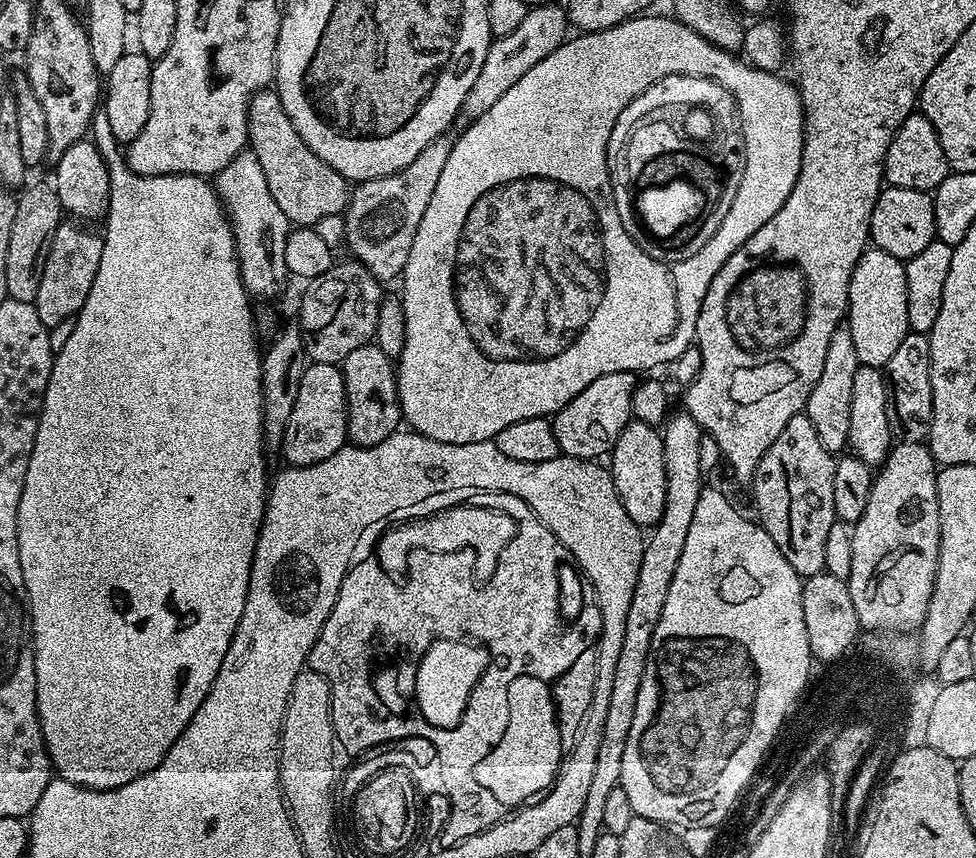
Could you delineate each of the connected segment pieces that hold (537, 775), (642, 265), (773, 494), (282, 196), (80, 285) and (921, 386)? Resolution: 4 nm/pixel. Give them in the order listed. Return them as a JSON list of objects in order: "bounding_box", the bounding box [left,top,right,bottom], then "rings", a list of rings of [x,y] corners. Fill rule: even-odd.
[{"bounding_box":[480,688,562,806],"rings":[[[540,688],[540,700],[532,694],[528,704],[520,704],[520,708],[516,708],[516,716],[512,716],[512,724],[508,724],[504,744],[500,744],[484,764],[480,764],[480,788],[488,784],[487,795],[491,799],[500,804],[516,804],[512,806],[520,806],[539,797],[552,787],[560,771],[560,734],[562,724],[552,724],[552,704],[548,704],[548,692]]]},{"bounding_box":[394,14,804,444],"rings":[[[641,14],[610,30],[573,35],[562,46],[558,46],[554,54],[542,58],[542,62],[538,62],[534,70],[522,74],[522,78],[518,78],[518,82],[514,82],[514,86],[510,86],[510,90],[506,90],[506,94],[502,94],[502,98],[498,98],[498,102],[494,102],[494,106],[490,106],[490,110],[486,110],[482,118],[471,121],[465,127],[468,129],[460,137],[455,137],[450,158],[446,158],[446,166],[442,166],[438,186],[434,186],[434,194],[430,197],[430,206],[426,206],[426,214],[422,214],[422,222],[418,222],[418,230],[414,234],[413,245],[399,281],[401,284],[398,292],[404,311],[406,338],[394,369],[400,415],[411,431],[426,438],[434,438],[443,444],[495,441],[497,434],[506,430],[506,426],[522,422],[522,418],[551,417],[558,410],[562,410],[562,406],[566,406],[570,398],[582,394],[582,390],[586,390],[586,386],[590,386],[594,378],[602,378],[602,374],[640,374],[643,373],[643,368],[656,368],[659,364],[668,364],[671,360],[678,359],[688,347],[693,347],[702,298],[706,298],[706,290],[710,290],[714,274],[718,274],[730,254],[734,254],[745,242],[754,238],[754,234],[758,234],[758,230],[762,230],[762,226],[766,226],[766,222],[770,222],[770,218],[774,218],[774,214],[782,210],[782,202],[790,198],[790,190],[794,190],[794,182],[798,182],[804,149],[804,104],[800,101],[800,93],[795,83],[791,79],[783,80],[776,72],[755,68],[735,51],[710,43],[690,26],[684,25],[671,15],[652,15]],[[667,75],[692,75],[700,77],[704,82],[714,80],[721,83],[736,101],[740,132],[746,144],[742,186],[738,186],[738,194],[734,194],[734,202],[730,202],[730,211],[726,218],[722,218],[722,226],[714,230],[714,238],[710,238],[710,242],[706,242],[706,246],[702,246],[702,250],[698,250],[694,258],[671,262],[655,260],[652,252],[644,252],[622,226],[622,218],[612,196],[612,182],[607,164],[611,128],[617,122],[619,114],[648,87],[654,86]]]},{"bounding_box":[754,414,837,578],"rings":[[[801,414],[786,422],[786,430],[774,438],[756,467],[754,485],[759,523],[764,525],[770,538],[774,538],[774,546],[782,550],[786,562],[790,562],[801,578],[824,571],[826,538],[830,526],[837,520],[834,510],[835,465],[833,453],[818,442],[814,422],[810,422],[807,414]]]},{"bounding_box":[247,88,350,228],"rings":[[[267,88],[252,96],[248,103],[247,130],[249,149],[265,171],[266,184],[274,202],[281,207],[291,225],[312,228],[320,220],[343,213],[350,195],[349,181],[326,166],[302,142],[273,89]]]},{"bounding_box":[35,222,103,329],"rings":[[[62,222],[56,228],[54,238],[50,242],[50,254],[46,254],[46,266],[42,270],[42,282],[38,282],[38,298],[35,306],[38,318],[50,329],[58,326],[65,318],[76,317],[86,302],[86,294],[90,294],[90,286],[94,286],[94,274],[98,274],[98,262],[102,262],[103,235],[99,231],[91,232],[91,227],[80,222]]]},{"bounding_box":[882,330,932,444],"rings":[[[909,330],[906,338],[890,362],[882,369],[884,381],[888,383],[886,398],[888,399],[888,421],[892,427],[892,435],[897,441],[909,440],[915,444],[927,441],[930,422],[932,421],[932,387],[930,386],[930,342],[922,332]]]}]

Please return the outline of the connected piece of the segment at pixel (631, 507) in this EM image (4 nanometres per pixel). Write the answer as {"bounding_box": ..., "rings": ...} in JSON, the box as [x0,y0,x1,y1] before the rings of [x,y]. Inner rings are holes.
{"bounding_box":[610,419,666,526],"rings":[[[633,419],[618,434],[610,453],[610,471],[618,498],[634,523],[654,526],[666,506],[666,462],[662,454],[662,435],[653,425]]]}

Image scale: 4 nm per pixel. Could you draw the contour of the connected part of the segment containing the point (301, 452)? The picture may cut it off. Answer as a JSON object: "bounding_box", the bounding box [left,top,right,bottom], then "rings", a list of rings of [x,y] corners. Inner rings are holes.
{"bounding_box":[282,363,348,468],"rings":[[[309,363],[298,382],[298,398],[294,402],[294,410],[290,414],[290,422],[286,422],[282,453],[293,468],[310,466],[330,458],[339,448],[345,447],[348,440],[348,407],[344,397],[344,373],[334,364]]]}

